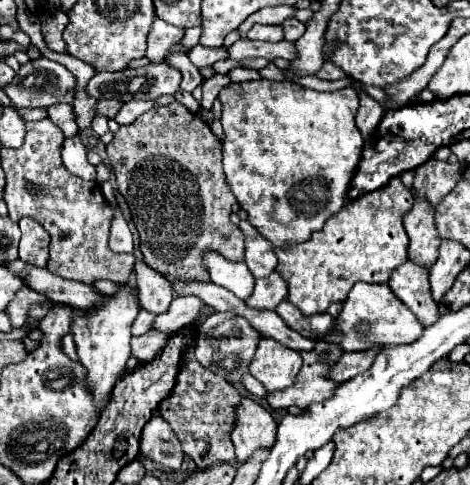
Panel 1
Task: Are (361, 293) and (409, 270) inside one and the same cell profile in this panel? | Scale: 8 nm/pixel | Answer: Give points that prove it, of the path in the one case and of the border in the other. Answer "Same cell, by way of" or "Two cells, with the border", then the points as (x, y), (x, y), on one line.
Two cells, with the border (388, 283), (393, 289), (393, 294), (409, 307), (409, 310), (417, 316), (424, 328)

